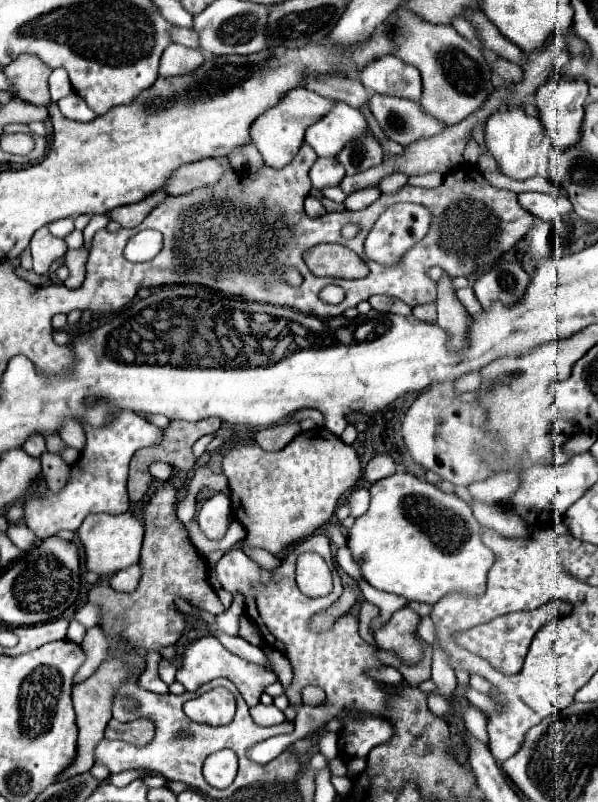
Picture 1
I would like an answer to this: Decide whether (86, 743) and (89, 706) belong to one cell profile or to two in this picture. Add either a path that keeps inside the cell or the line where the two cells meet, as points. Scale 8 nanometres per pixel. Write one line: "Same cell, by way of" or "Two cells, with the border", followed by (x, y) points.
Same cell, by way of (86, 725)

